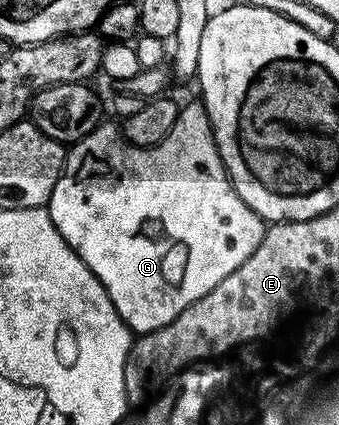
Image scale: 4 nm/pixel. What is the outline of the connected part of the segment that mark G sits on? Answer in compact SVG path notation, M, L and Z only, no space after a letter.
M201 102L183 103L178 110L176 126L172 126L168 138L164 138L164 142L151 148L137 148L134 144L129 144L117 123L97 124L84 139L75 142L67 151L62 176L56 182L50 195L48 211L56 230L60 230L60 234L68 242L68 246L72 246L72 250L85 262L88 270L92 270L92 274L96 274L96 278L104 286L108 298L112 298L112 306L116 306L120 318L134 334L154 332L157 328L168 326L185 308L192 306L212 290L216 290L216 286L220 286L220 282L224 282L224 278L228 278L228 274L232 274L237 268L244 266L244 262L248 262L252 258L252 254L256 254L268 227L267 221L261 220L246 205L244 198L240 198L240 194L236 194L230 181L230 175L227 174L224 162L218 153L206 108Z

